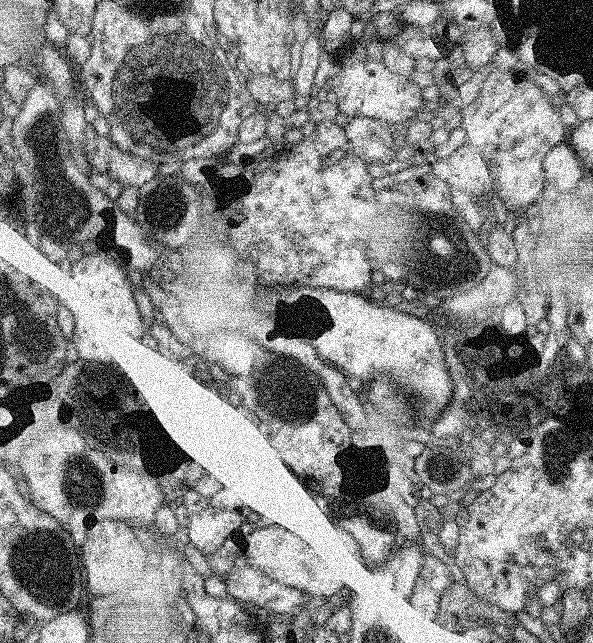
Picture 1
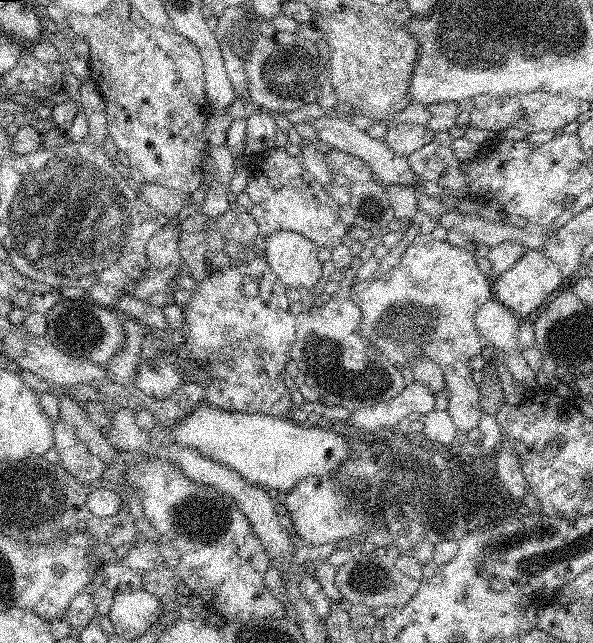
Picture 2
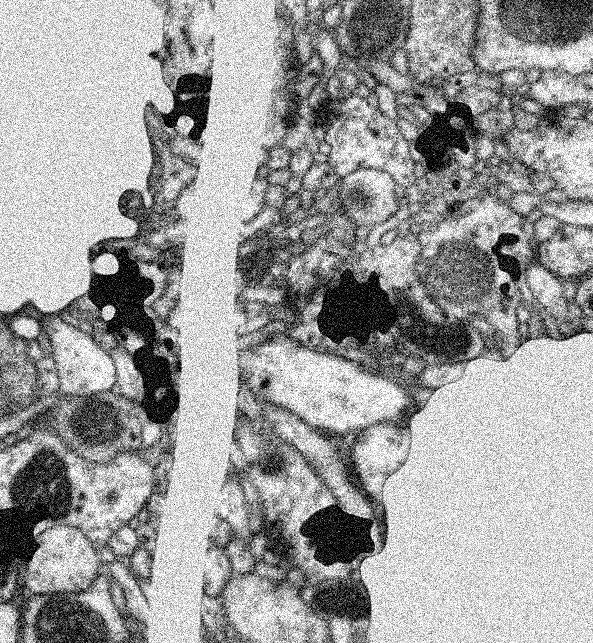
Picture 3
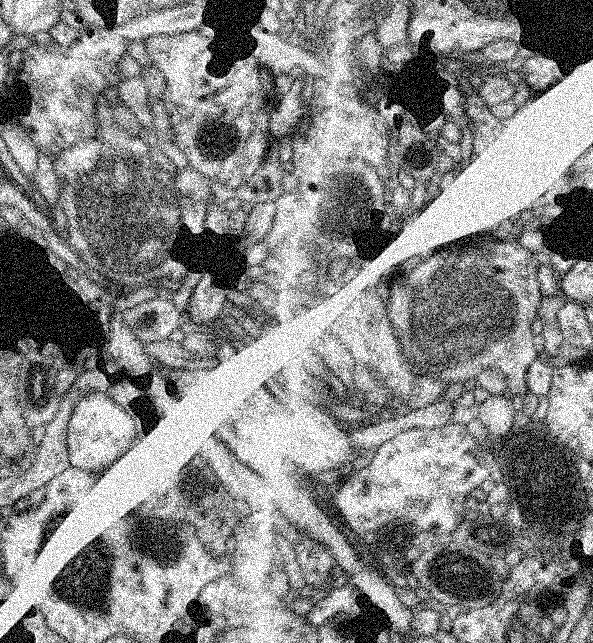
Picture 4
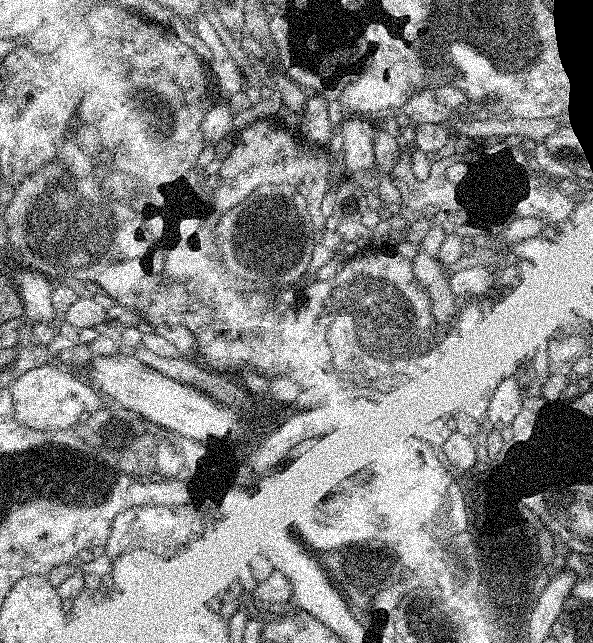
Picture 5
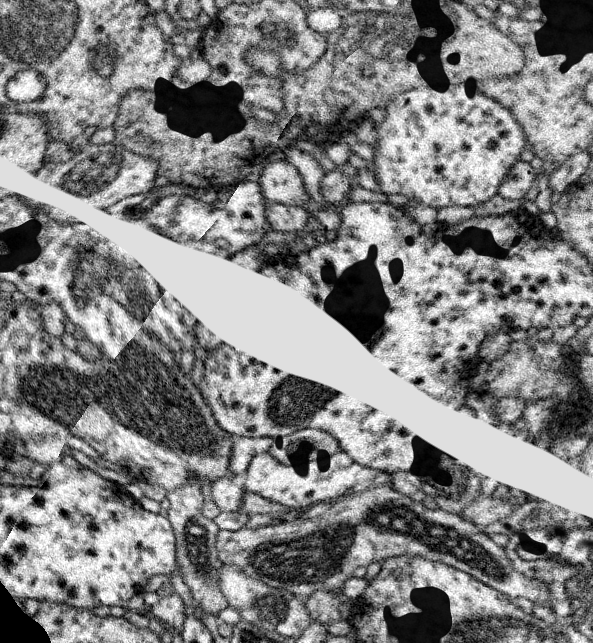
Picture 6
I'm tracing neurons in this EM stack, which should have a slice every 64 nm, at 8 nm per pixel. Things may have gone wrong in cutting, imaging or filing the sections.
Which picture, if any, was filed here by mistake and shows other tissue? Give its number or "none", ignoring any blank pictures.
6

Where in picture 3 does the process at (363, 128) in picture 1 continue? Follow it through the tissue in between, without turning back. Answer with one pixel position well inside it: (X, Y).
(369, 196)

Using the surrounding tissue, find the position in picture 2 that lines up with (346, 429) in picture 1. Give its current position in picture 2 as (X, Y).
(263, 549)

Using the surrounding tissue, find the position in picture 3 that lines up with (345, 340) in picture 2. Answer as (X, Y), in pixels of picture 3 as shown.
(408, 276)

